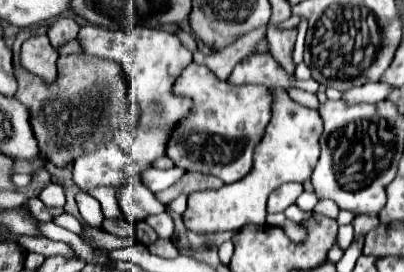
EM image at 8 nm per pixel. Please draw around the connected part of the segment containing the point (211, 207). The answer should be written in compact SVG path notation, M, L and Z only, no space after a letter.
M273 91L273 117L267 125L265 137L255 149L253 169L247 177L223 185L215 191L197 191L189 195L183 223L195 233L215 231L239 231L243 225L265 225L265 205L271 191L287 181L307 181L319 159L319 135L323 133L323 121L317 111L295 103L285 91Z

